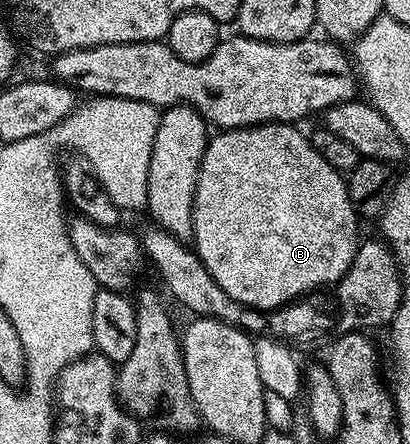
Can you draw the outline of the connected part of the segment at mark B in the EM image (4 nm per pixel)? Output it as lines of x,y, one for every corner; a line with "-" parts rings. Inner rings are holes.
267,122
259,126
240,126
238,130
221,130
214,138
212,135
206,141
205,151
201,157
199,180
193,201
192,249
196,250
207,272
215,276
215,284
219,284
219,288
223,288
227,296
239,300
244,306
253,307
254,310
275,310
318,288
332,287
347,272
359,245
359,237
357,238
359,219
349,199
349,183
346,175
340,170
331,168
331,164
327,164
327,160
323,160
323,156
315,152
312,141
306,135
304,138
297,129
298,127
293,124

